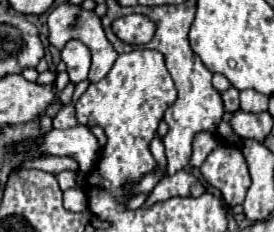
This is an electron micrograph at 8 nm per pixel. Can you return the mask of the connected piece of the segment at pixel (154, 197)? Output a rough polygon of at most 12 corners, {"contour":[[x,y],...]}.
{"contour":[[186,170],[164,176],[144,206],[172,196],[200,196],[202,184]]}

